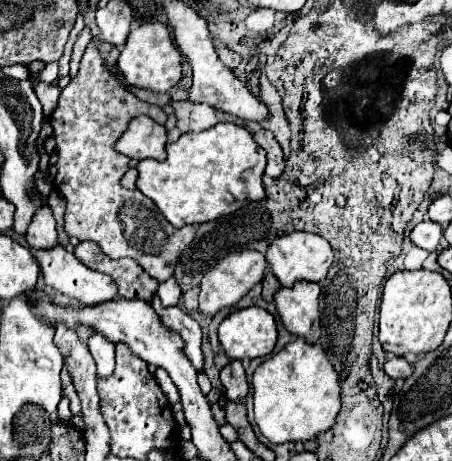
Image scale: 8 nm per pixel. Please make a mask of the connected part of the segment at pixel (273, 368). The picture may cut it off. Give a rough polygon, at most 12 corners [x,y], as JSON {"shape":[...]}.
{"shape":[[294,338],[252,376],[276,444],[330,430],[342,406],[324,348]]}

